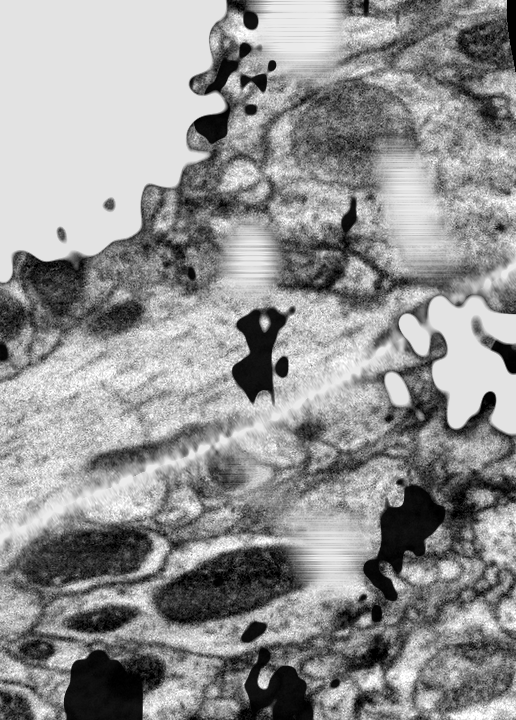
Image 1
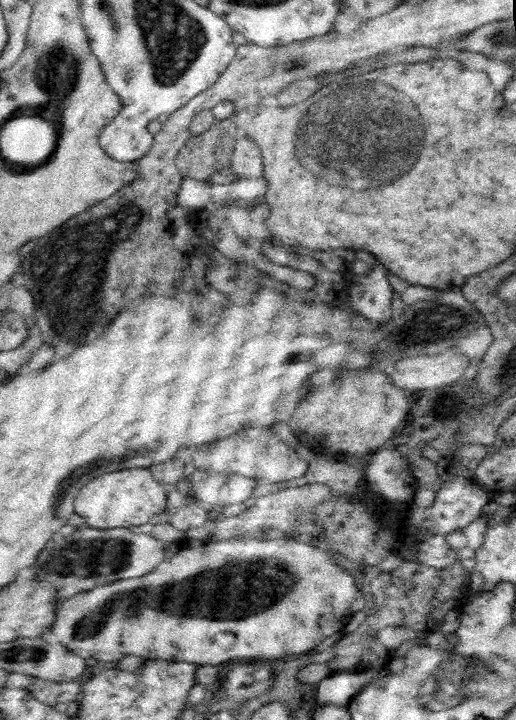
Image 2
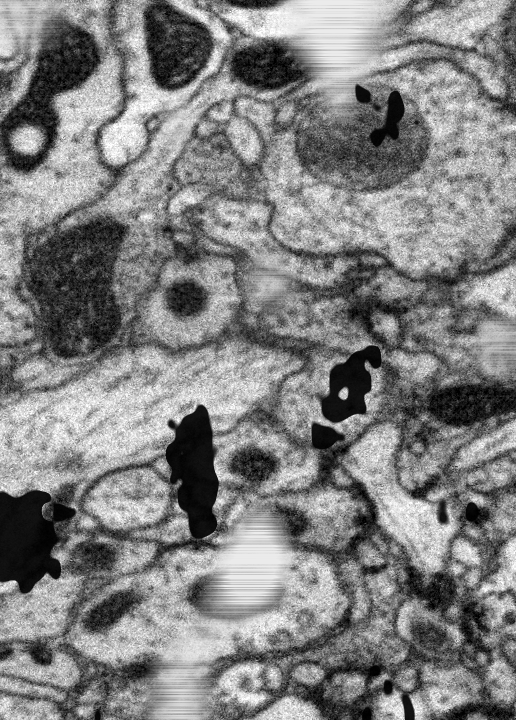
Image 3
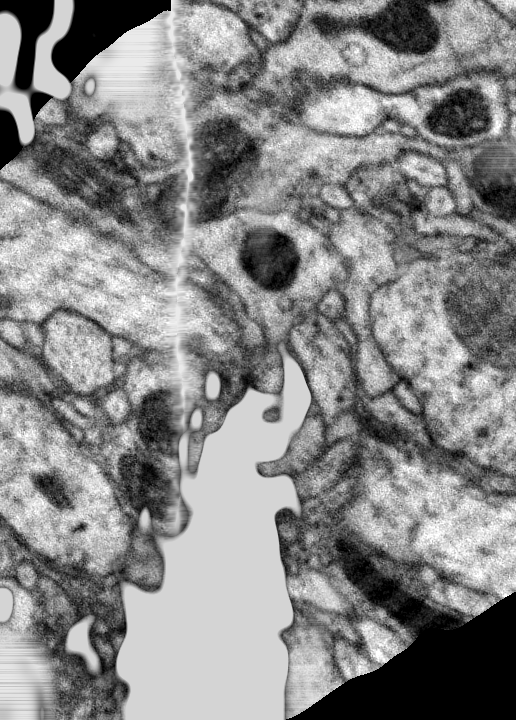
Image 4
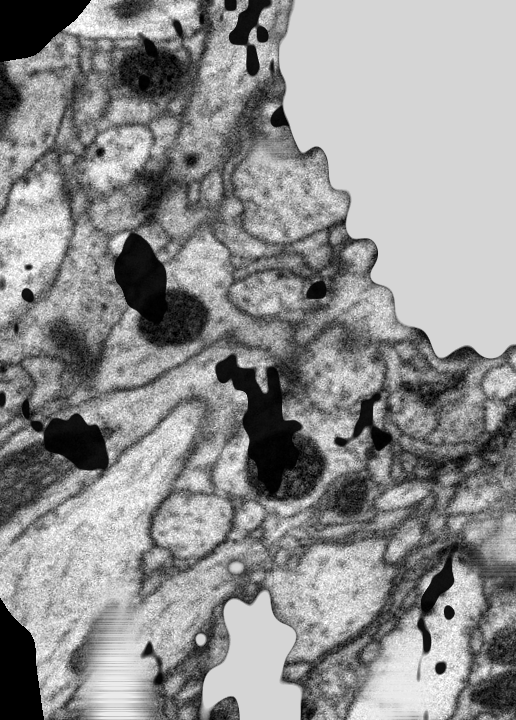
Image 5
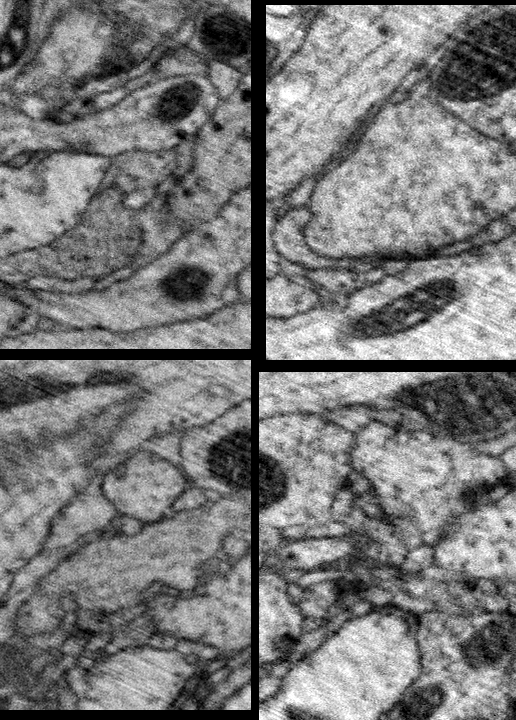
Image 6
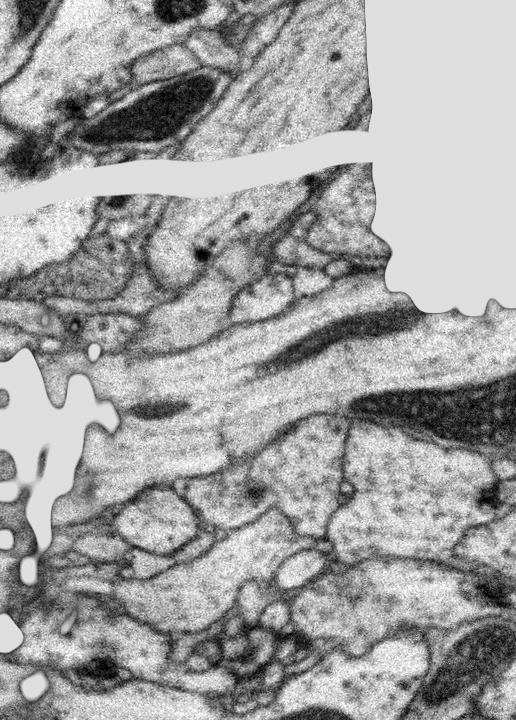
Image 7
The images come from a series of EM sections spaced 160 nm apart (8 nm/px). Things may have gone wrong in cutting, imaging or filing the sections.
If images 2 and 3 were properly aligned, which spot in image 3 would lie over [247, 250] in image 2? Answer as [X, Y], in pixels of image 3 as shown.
[247, 250]

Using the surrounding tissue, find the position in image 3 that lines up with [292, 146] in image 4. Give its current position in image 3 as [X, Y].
[109, 213]

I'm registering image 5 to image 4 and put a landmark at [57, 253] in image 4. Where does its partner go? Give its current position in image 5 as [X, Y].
[88, 517]

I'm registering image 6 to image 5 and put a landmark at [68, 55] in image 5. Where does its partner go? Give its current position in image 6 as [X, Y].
[160, 1]

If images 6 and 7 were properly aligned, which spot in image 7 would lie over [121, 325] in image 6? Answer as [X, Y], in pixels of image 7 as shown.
[131, 358]

